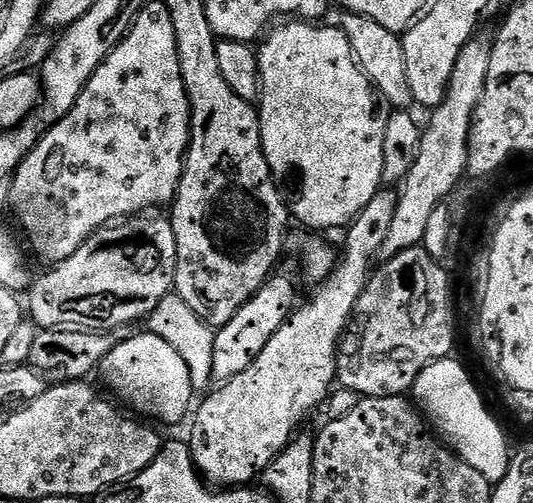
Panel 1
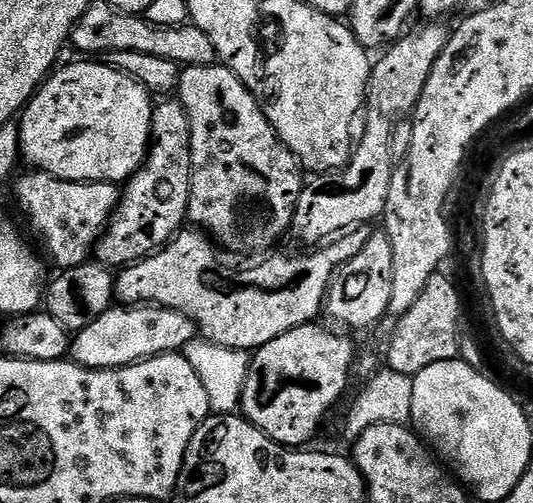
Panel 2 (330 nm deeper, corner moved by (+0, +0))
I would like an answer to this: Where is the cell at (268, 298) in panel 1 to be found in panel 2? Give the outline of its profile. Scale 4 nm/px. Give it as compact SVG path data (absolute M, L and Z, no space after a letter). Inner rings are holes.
M444 22L429 24L432 24L429 28L414 29L415 27L413 27L407 34L401 35L400 39L383 53L385 56L380 61L377 59L373 63L372 73L368 79L368 89L364 95L364 108L366 109L362 116L364 133L361 136L359 133L358 143L355 145L348 163L342 168L337 168L335 172L317 175L312 178L312 181L309 179L300 191L290 232L293 237L296 235L302 243L308 244L304 246L323 245L353 228L371 225L373 223L371 220L379 221L383 217L386 198L390 194L390 178L394 167L394 162L390 158L392 130L401 119L400 112L408 114L415 109L418 98L422 98L426 78L430 78L430 74L434 70L434 62L448 45L450 28L447 28Z

